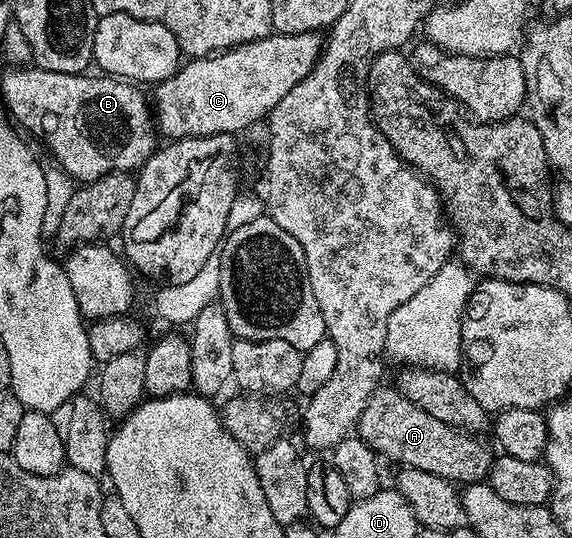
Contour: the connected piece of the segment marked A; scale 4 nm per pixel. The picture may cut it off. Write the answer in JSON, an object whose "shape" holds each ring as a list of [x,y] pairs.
{"shape":[[[379,387],[378,391],[372,394],[372,398],[364,406],[364,414],[360,414],[356,425],[356,434],[373,452],[379,457],[395,460],[398,466],[424,470],[428,474],[436,474],[436,478],[444,478],[455,486],[465,486],[468,484],[481,484],[489,477],[490,467],[495,458],[495,453],[490,452],[491,445],[485,444],[482,438],[477,435],[461,432],[452,426],[444,426],[444,422],[439,422],[432,418],[432,414],[427,414],[425,410],[420,410],[404,394],[400,394],[397,387]]]}

